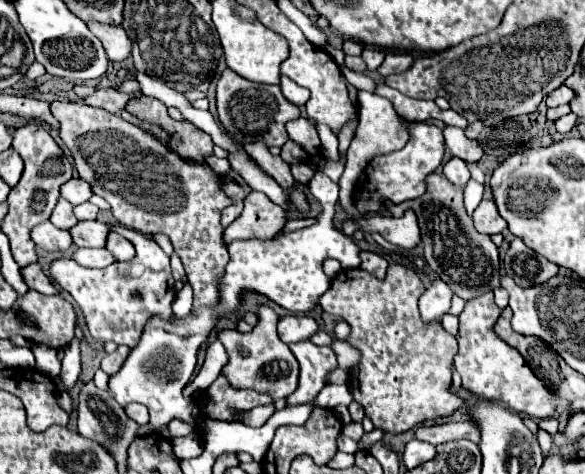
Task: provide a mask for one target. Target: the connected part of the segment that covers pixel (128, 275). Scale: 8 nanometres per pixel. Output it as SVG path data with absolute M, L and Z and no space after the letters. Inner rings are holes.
M106 225L111 231L126 237L136 247L134 259L126 263L112 263L104 269L80 267L72 259L54 259L50 263L50 277L78 303L94 341L102 345L112 341L116 345L136 347L152 315L158 315L162 319L172 317L172 301L176 297L176 291L174 277L170 273L170 257L158 247L158 243L154 243L154 239L144 237L142 233L136 233L134 229L122 225ZM134 289L142 295L140 299L132 297Z

